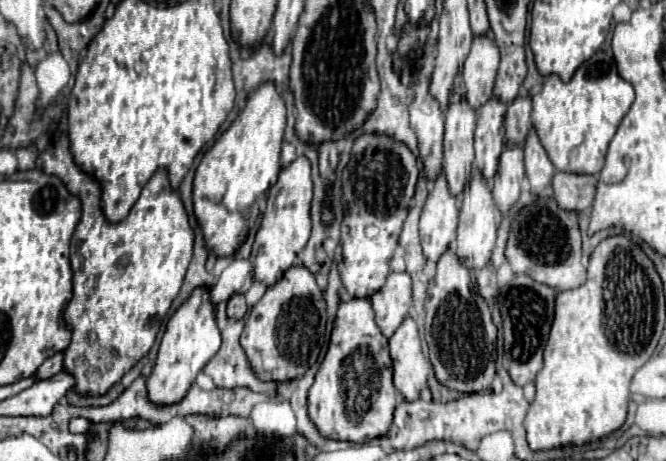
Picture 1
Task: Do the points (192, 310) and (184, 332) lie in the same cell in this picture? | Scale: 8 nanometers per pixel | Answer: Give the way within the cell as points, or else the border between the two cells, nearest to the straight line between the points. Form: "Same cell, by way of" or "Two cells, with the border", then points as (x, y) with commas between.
Same cell, by way of (182, 329)

